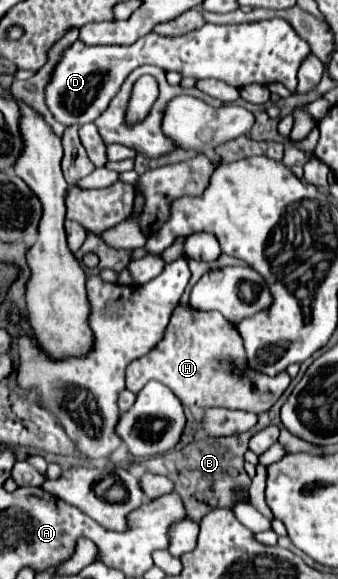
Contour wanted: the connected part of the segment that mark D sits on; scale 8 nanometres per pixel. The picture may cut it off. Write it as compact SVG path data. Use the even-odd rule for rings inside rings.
M283 18L233 26L205 24L203 28L177 38L149 32L131 46L89 46L77 40L57 62L49 84L45 86L45 104L53 118L63 126L83 126L93 122L109 106L109 100L117 94L117 88L123 84L125 76L141 64L153 64L165 72L179 72L181 76L215 78L235 88L253 82L269 84L277 80L285 84L291 94L295 94L297 70L309 52L309 44L299 38Z

